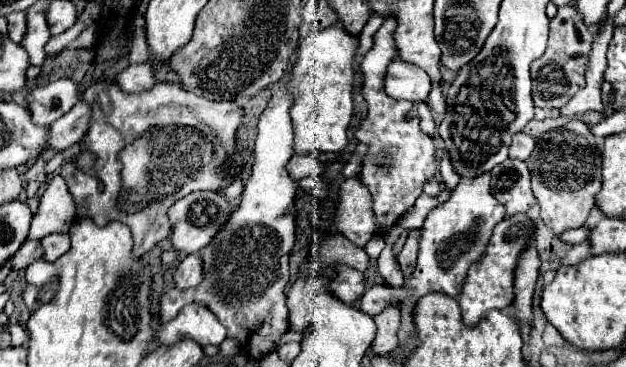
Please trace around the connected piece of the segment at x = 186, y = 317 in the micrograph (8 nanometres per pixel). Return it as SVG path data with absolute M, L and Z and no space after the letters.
M191 303L185 305L173 321L161 325L157 341L159 345L175 345L181 339L193 339L203 347L219 345L225 335L227 329L219 323L219 319L215 319L215 315L211 315L211 311L207 311L207 307Z

